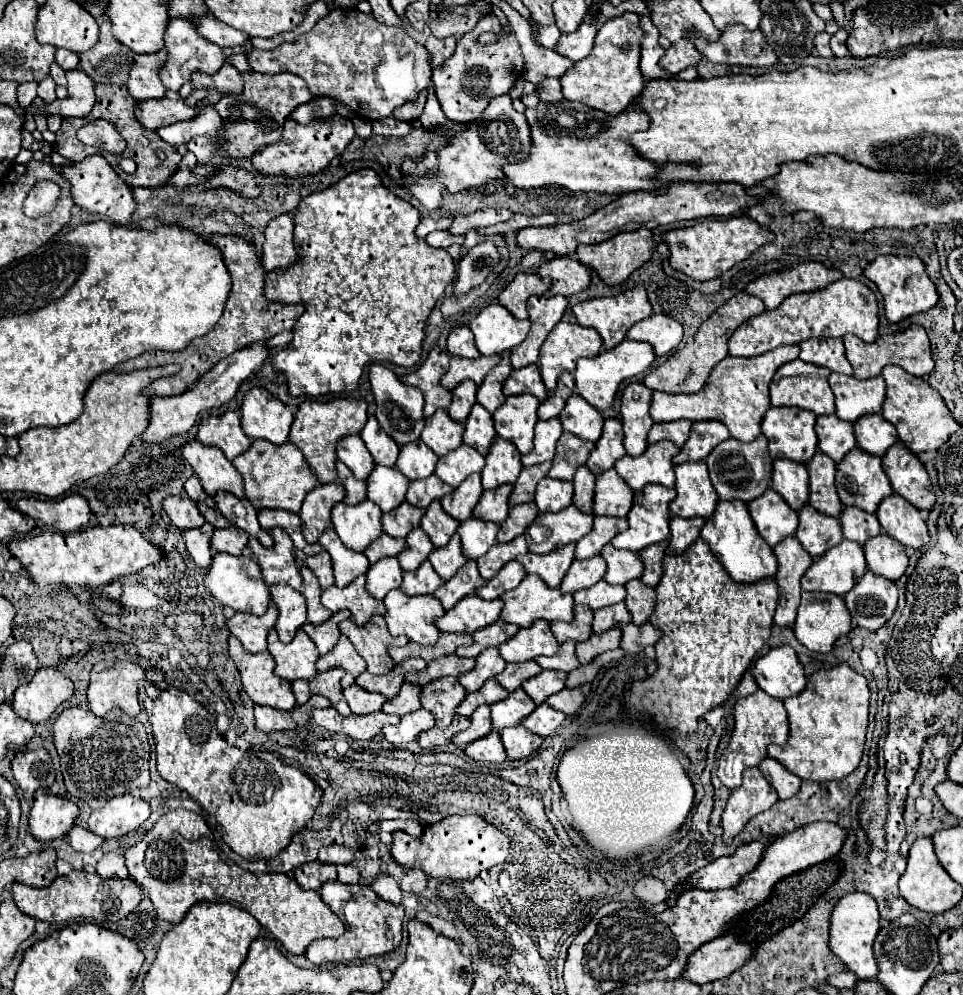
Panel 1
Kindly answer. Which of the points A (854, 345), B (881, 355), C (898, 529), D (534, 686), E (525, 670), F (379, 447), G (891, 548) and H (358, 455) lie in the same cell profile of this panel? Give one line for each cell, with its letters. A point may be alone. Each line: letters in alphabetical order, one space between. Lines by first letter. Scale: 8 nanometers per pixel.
A B
C
D
E
F
G
H

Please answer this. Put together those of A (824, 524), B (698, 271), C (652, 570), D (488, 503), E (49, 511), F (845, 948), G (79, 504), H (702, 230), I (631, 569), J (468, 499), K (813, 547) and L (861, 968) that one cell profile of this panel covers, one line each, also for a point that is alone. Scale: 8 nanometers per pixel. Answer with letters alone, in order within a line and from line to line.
A K
B H
C
D
E G
F L
I
J

